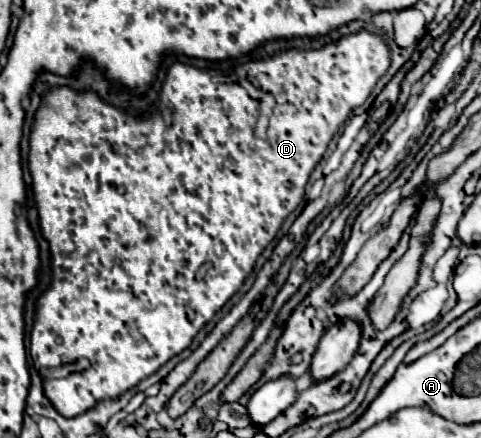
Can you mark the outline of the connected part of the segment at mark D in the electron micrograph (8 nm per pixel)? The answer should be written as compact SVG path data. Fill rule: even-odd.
M366 30L344 36L338 44L328 44L320 50L310 50L310 52L288 50L268 60L248 62L240 66L240 68L246 68L246 74L252 74L254 86L272 94L278 102L278 106L274 108L274 114L270 116L266 138L254 136L256 114L258 114L256 100L252 100L240 84L236 82L214 84L210 70L198 70L180 62L172 64L172 68L168 70L168 76L160 92L162 94L160 106L148 120L132 118L124 114L122 110L104 104L102 100L98 100L94 92L78 94L70 88L54 88L46 92L44 104L36 112L36 120L30 132L28 168L34 180L32 192L34 192L34 200L36 200L38 214L40 214L42 234L50 242L50 250L52 250L52 274L54 276L52 276L52 286L38 300L36 322L34 322L32 336L30 336L30 356L34 360L34 366L38 370L44 370L40 372L44 378L44 394L50 398L50 402L62 416L66 418L78 416L100 400L116 398L124 394L126 390L136 386L140 380L154 374L172 356L180 354L184 348L190 346L198 330L240 290L246 276L252 272L256 258L274 240L284 218L302 202L304 186L310 178L310 172L324 156L332 136L338 132L340 124L348 118L348 114L354 108L364 104L374 84L388 70L388 66L390 66L390 50L386 42L380 36L366 32ZM140 136L146 136L146 140L140 142Z

